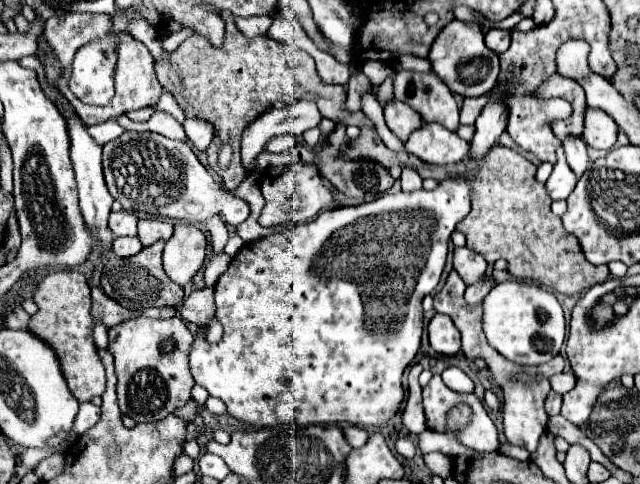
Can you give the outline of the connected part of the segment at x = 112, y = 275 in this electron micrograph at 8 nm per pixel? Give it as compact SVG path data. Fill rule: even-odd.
M165 240L155 242L141 252L129 256L129 258L107 258L101 274L101 290L105 296L113 298L121 306L129 310L141 310L141 308L151 308L151 306L179 306L183 302L183 288L171 282L163 270L161 264L161 252L163 252Z

